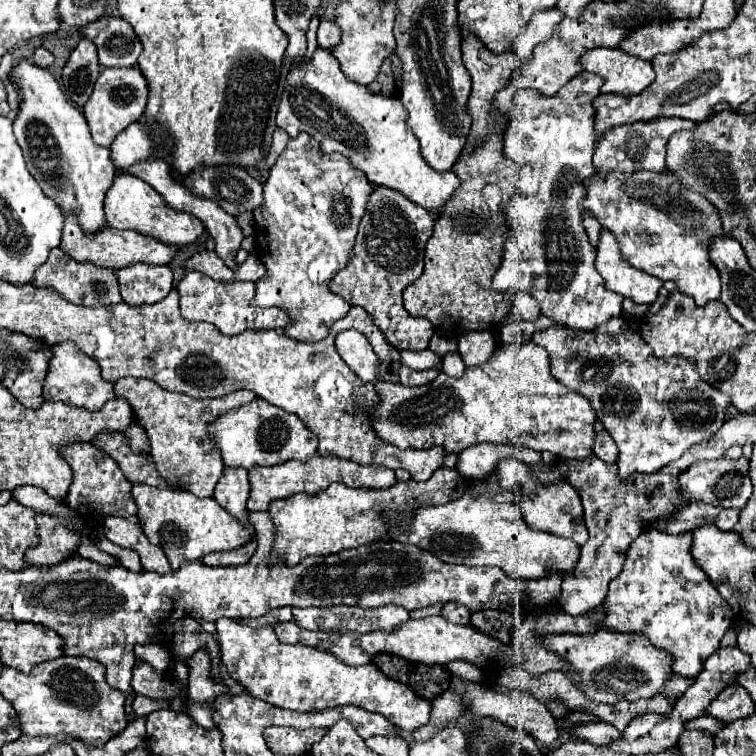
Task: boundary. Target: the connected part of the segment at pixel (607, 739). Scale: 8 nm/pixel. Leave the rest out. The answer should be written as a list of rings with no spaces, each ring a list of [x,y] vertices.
[[[581,722],[575,726],[577,738],[587,740],[595,746],[607,746],[621,736],[621,732],[607,722]]]

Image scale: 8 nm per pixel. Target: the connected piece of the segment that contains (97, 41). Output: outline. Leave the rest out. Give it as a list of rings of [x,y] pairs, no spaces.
[[[105,16],[81,28],[81,36],[93,40],[101,66],[135,66],[141,54],[141,42],[129,22]]]

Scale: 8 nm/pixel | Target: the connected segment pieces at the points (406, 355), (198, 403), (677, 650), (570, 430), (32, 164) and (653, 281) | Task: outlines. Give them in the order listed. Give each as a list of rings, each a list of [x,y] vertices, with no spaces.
[[[419,350],[419,352],[401,352],[401,364],[411,368],[411,370],[429,370],[429,368],[437,368],[441,370],[443,358],[437,356],[431,350]]]
[[[123,378],[115,382],[115,394],[131,404],[141,428],[145,428],[151,442],[155,468],[159,468],[163,476],[179,476],[179,480],[183,480],[183,490],[199,498],[213,496],[213,488],[223,472],[223,460],[219,456],[219,448],[215,448],[215,444],[207,440],[207,424],[211,424],[215,416],[223,416],[223,412],[229,412],[231,408],[249,404],[255,394],[249,390],[239,390],[217,400],[195,400],[185,394],[167,392],[153,380],[143,378]]]
[[[647,528],[627,550],[625,564],[621,574],[609,582],[609,592],[605,598],[605,620],[601,628],[615,628],[617,632],[641,632],[653,646],[673,654],[673,670],[679,676],[695,678],[705,660],[719,648],[719,640],[733,624],[731,606],[707,580],[707,574],[695,564],[691,556],[691,532],[685,534],[667,534],[659,528]]]
[[[343,330],[335,338],[337,352],[341,352],[341,358],[345,364],[363,380],[373,382],[379,388],[381,404],[375,406],[373,416],[373,428],[375,432],[389,444],[395,444],[397,448],[431,448],[435,444],[443,446],[447,454],[481,444],[481,442],[493,442],[493,444],[517,444],[517,446],[529,446],[537,452],[549,450],[557,458],[587,458],[591,456],[591,446],[595,438],[593,424],[597,420],[595,410],[591,408],[591,402],[581,396],[579,392],[559,384],[551,372],[549,372],[549,356],[541,346],[535,346],[533,342],[519,344],[519,346],[507,346],[501,344],[501,348],[495,350],[495,354],[477,368],[467,368],[461,378],[451,378],[445,372],[441,372],[433,382],[425,386],[403,386],[403,384],[385,384],[377,382],[377,366],[379,360],[369,344],[369,340],[357,332],[357,330]]]
[[[25,60],[11,68],[11,80],[21,96],[21,110],[13,122],[13,130],[23,148],[29,172],[43,188],[45,196],[51,196],[63,208],[65,216],[77,216],[85,234],[103,230],[107,226],[103,198],[117,172],[109,160],[109,148],[93,142],[85,116],[69,104],[57,80],[47,70]]]
[[[601,230],[601,244],[597,248],[597,272],[605,280],[605,288],[613,290],[625,298],[631,298],[637,304],[655,302],[663,282],[639,268],[633,268],[623,260],[615,236],[611,232]]]

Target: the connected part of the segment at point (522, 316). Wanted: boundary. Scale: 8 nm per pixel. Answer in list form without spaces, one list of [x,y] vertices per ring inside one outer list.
[[[519,292],[513,300],[513,308],[511,312],[515,314],[517,320],[521,322],[533,322],[541,316],[541,308],[537,304],[537,300],[529,294],[529,292]]]

